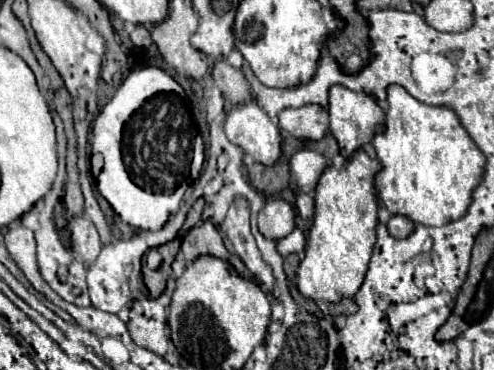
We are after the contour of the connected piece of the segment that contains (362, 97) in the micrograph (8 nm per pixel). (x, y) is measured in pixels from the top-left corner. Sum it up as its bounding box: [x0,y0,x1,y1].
[329,85,385,159]

